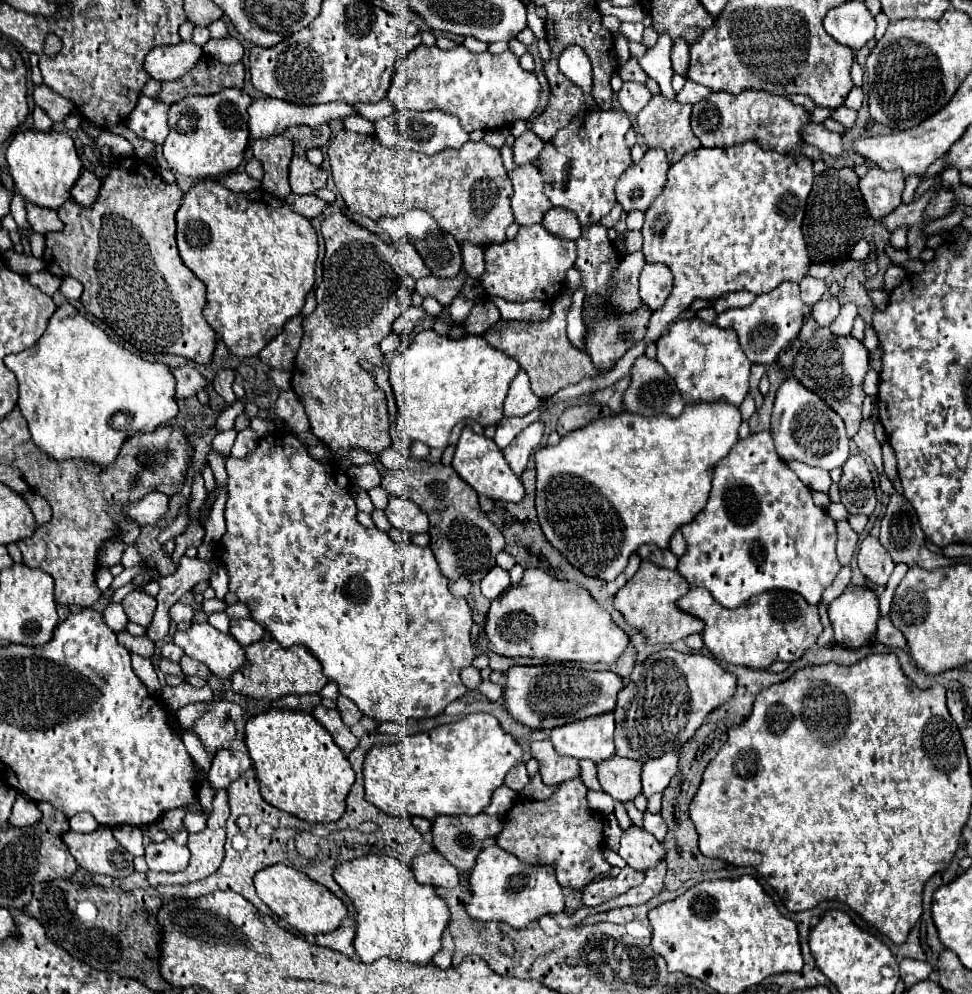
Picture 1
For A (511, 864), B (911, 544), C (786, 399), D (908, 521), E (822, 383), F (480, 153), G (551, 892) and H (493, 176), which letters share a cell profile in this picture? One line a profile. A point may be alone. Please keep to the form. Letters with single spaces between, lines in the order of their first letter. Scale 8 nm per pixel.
A G
B D
C
E
F H

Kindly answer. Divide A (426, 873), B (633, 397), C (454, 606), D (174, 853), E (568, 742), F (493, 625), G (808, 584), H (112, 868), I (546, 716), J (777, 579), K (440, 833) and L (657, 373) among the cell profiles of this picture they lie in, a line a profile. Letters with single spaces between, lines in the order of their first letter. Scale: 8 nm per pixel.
A
B L
C
D
E
F
G J
H
I
K

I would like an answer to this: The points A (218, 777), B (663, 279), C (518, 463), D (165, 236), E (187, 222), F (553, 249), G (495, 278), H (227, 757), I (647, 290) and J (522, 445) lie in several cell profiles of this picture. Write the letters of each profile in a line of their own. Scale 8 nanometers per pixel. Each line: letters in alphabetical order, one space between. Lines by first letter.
A H
B I
C J
D
E
F G

